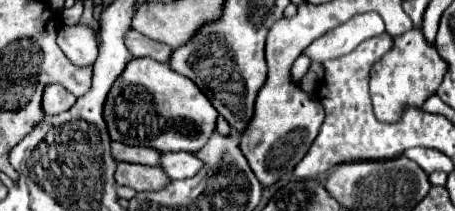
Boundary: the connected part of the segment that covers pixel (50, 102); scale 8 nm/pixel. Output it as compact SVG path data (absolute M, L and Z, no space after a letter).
M47 85L45 95L43 95L43 109L47 115L57 115L57 113L71 109L75 101L77 101L77 97L71 95L61 85Z

